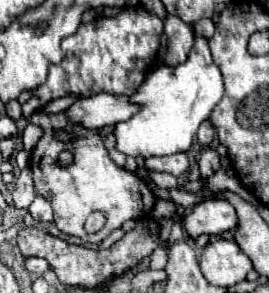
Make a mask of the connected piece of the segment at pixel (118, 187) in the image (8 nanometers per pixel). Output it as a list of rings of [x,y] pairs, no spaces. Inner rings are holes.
[[[36,111],[30,119],[30,123],[42,127],[42,137],[38,145],[32,149],[30,169],[34,177],[36,191],[46,197],[52,203],[54,209],[54,223],[56,227],[72,237],[80,237],[82,241],[98,245],[102,239],[106,239],[114,229],[118,229],[128,219],[142,219],[148,217],[154,209],[154,193],[148,189],[146,181],[140,179],[136,173],[130,173],[122,167],[118,167],[110,157],[108,149],[104,147],[104,135],[98,129],[86,129],[78,123],[72,123],[66,117],[66,111],[50,115],[44,111]],[[56,129],[66,129],[74,135],[78,135],[72,143],[62,143],[54,139]],[[62,151],[72,151],[74,161],[68,167],[62,167],[58,163]],[[92,211],[106,213],[106,225],[94,235],[88,235],[84,231],[86,217]]]

